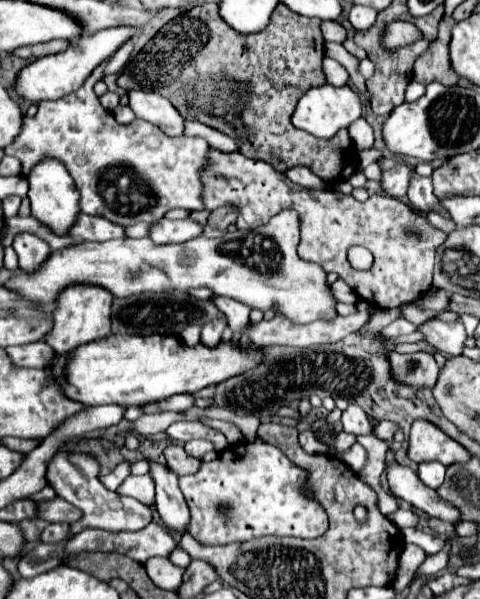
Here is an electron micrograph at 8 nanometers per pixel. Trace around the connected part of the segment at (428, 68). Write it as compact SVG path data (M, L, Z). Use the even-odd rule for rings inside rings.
M443 16L435 42L429 44L429 50L421 54L415 62L413 80L421 84L441 82L445 86L453 86L459 82L459 76L449 66L449 38L451 38L453 26L455 26L455 20L451 16Z

